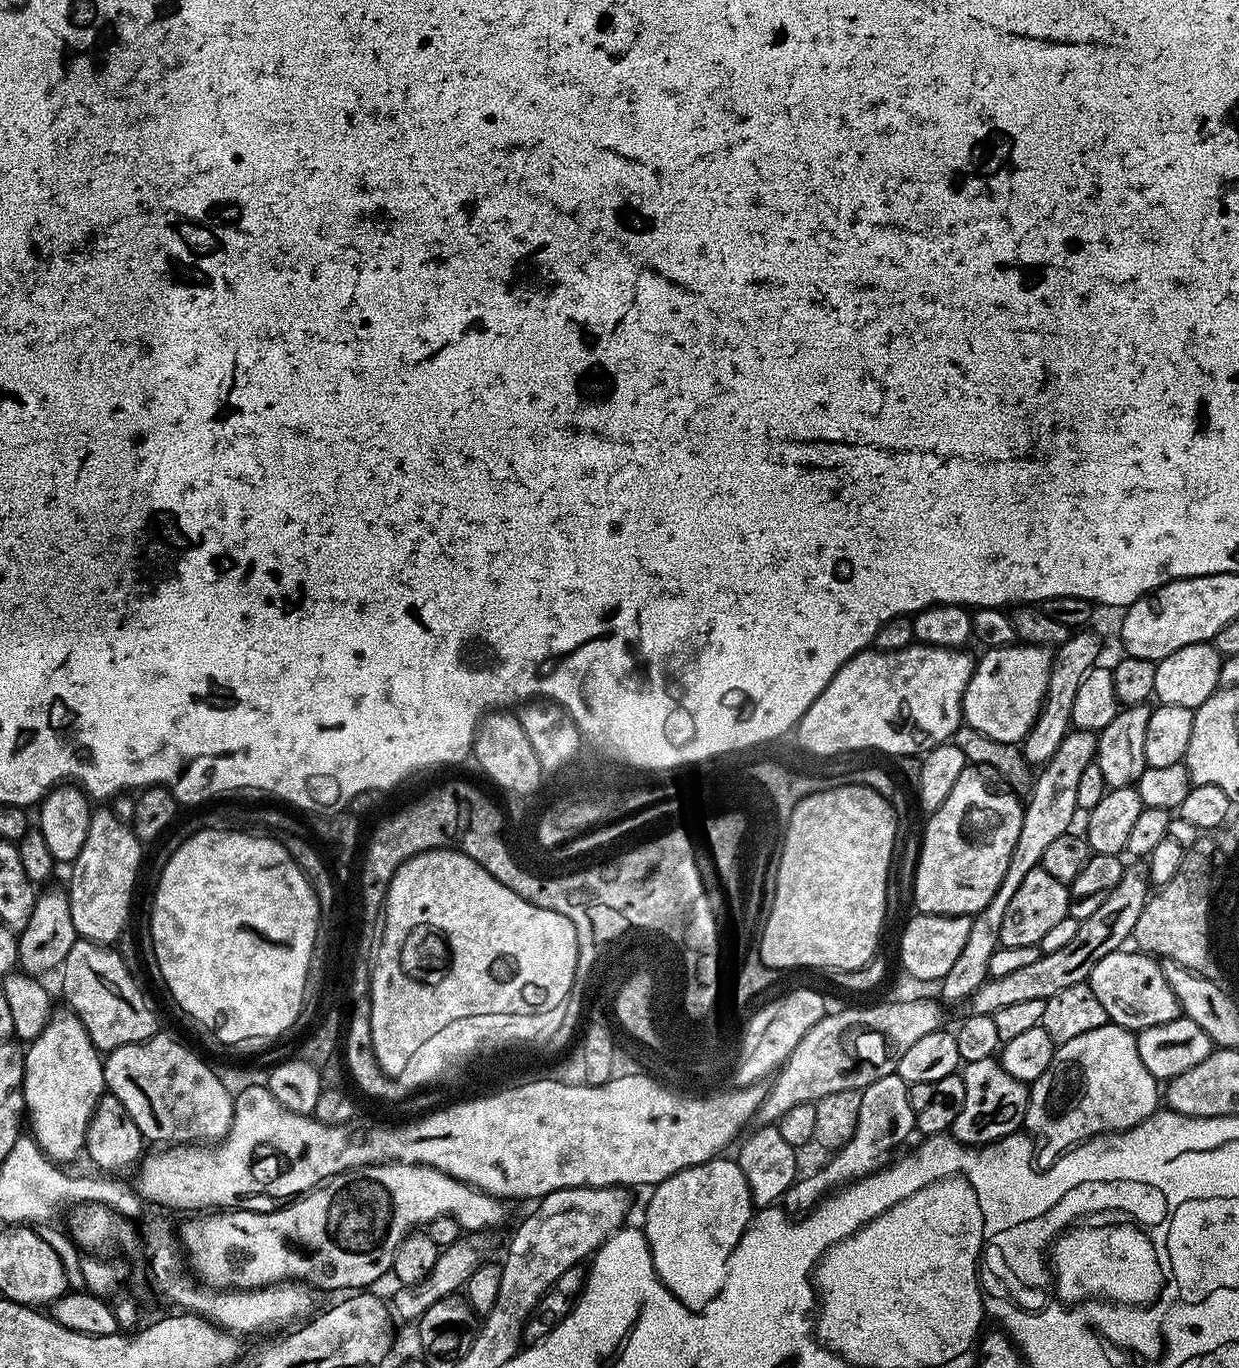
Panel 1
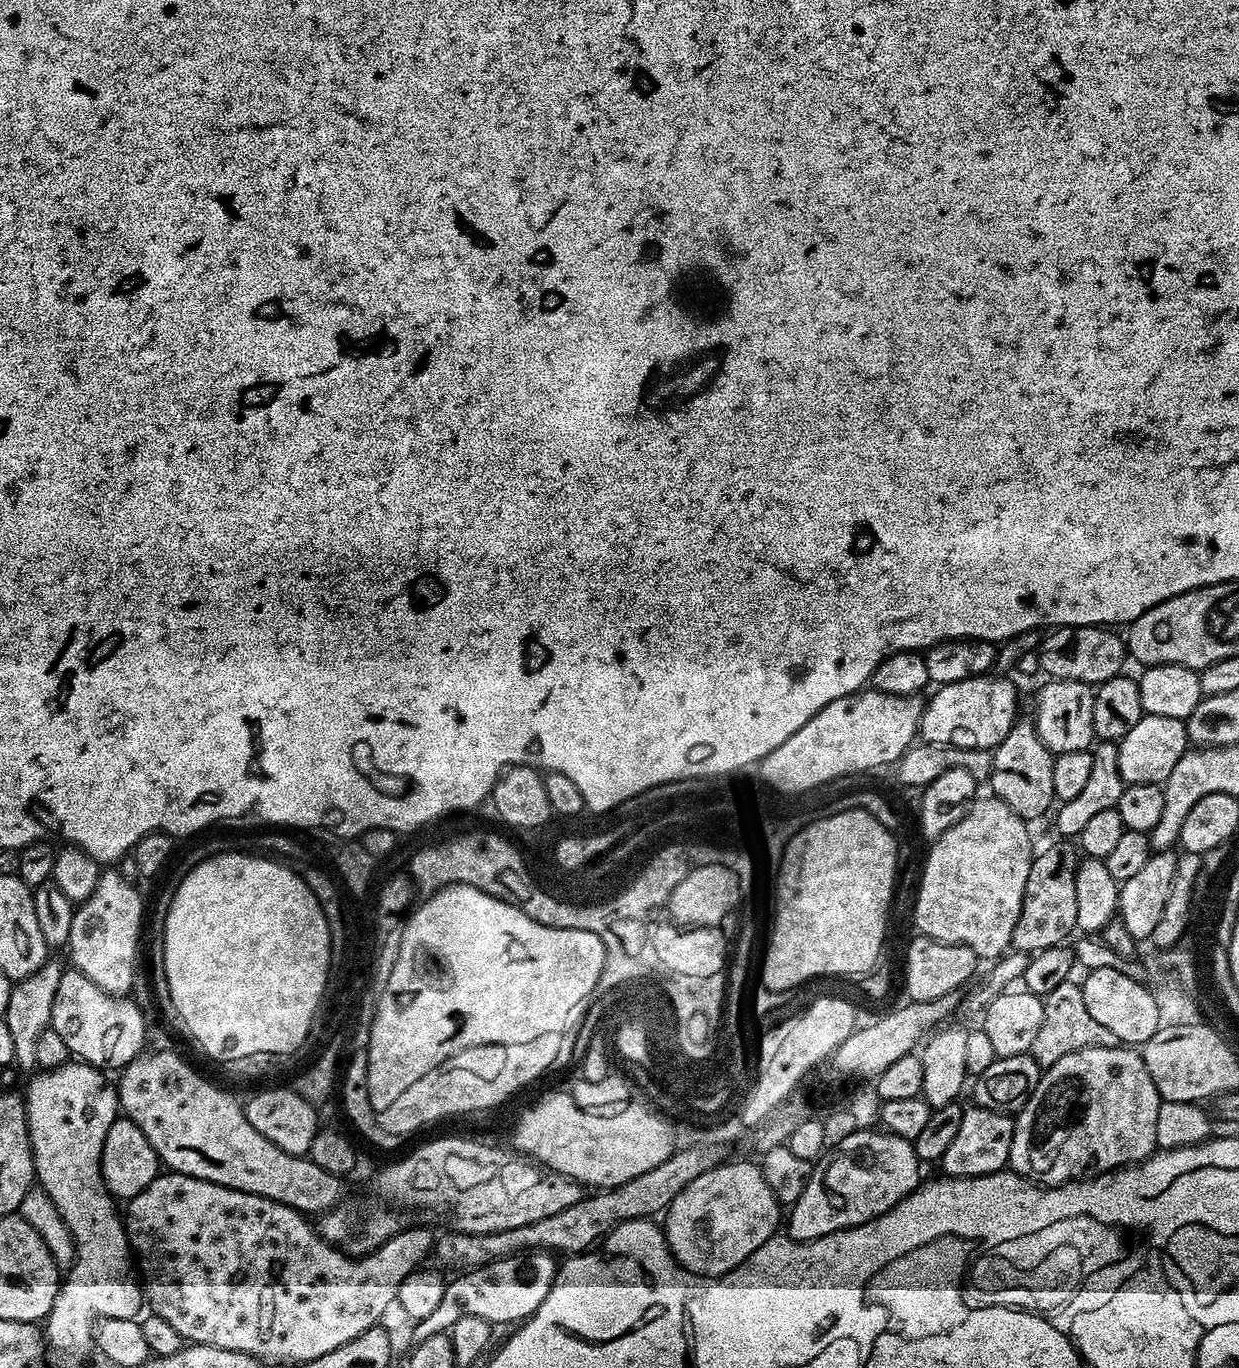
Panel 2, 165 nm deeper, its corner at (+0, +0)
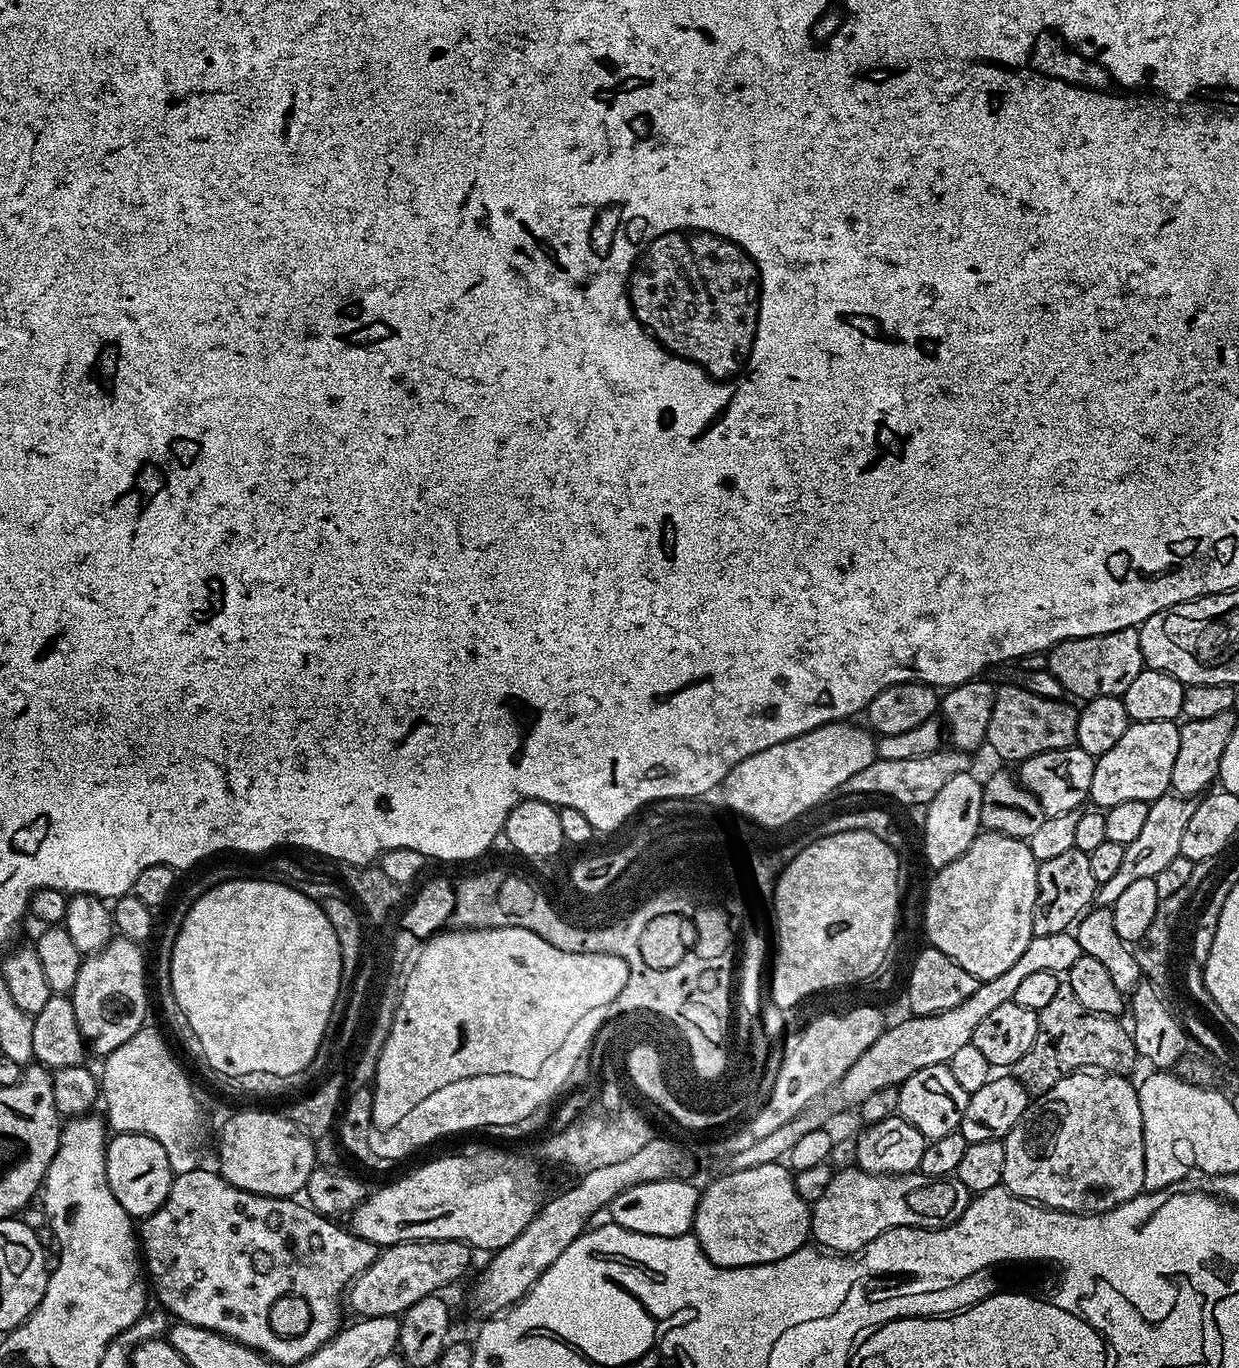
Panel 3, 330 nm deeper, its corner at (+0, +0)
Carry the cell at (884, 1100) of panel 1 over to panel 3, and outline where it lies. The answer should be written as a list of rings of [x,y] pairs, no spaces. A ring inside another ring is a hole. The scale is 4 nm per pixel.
[[[858,1167],[841,1168],[830,1186],[811,1205],[811,1239],[832,1254],[855,1254],[892,1228],[943,1228],[960,1220],[970,1193],[955,1178],[924,1176],[919,1170],[905,1176],[879,1176]]]

